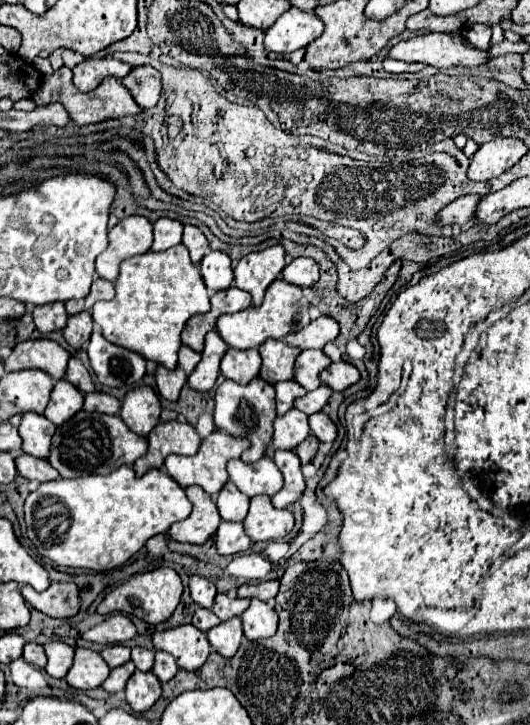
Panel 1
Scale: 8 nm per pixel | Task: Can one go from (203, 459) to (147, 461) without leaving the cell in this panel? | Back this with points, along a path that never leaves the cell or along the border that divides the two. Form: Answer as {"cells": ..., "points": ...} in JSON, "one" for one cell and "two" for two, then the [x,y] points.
{"cells":"two","points":[[164,468],[165,459],[169,455],[194,455],[199,450],[202,440]]}

